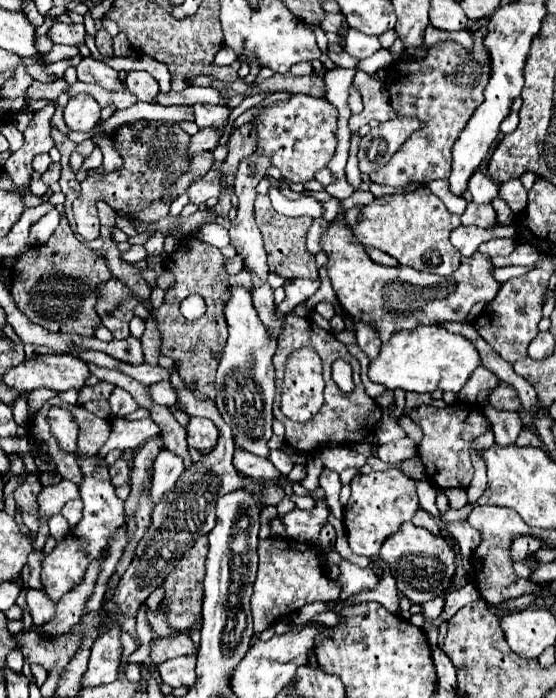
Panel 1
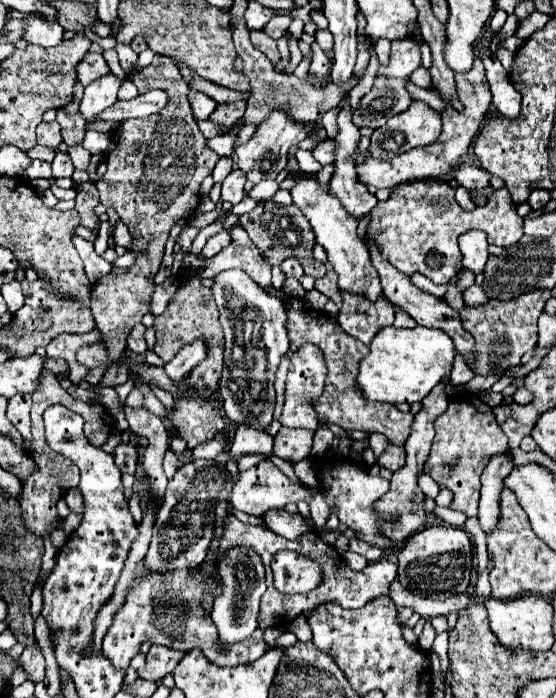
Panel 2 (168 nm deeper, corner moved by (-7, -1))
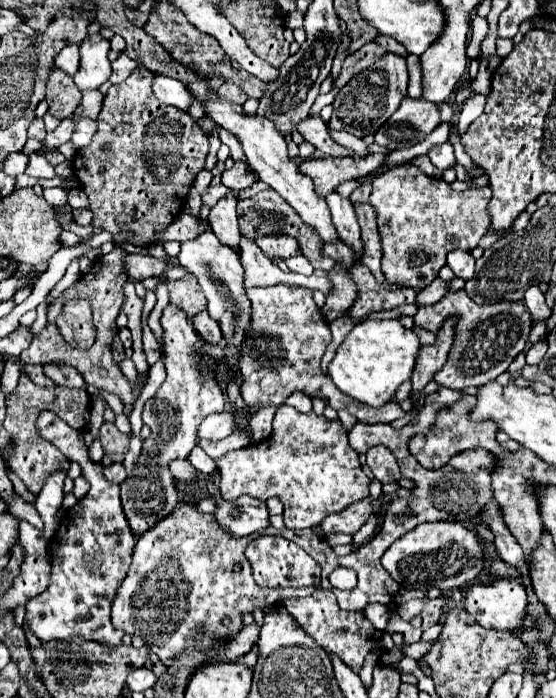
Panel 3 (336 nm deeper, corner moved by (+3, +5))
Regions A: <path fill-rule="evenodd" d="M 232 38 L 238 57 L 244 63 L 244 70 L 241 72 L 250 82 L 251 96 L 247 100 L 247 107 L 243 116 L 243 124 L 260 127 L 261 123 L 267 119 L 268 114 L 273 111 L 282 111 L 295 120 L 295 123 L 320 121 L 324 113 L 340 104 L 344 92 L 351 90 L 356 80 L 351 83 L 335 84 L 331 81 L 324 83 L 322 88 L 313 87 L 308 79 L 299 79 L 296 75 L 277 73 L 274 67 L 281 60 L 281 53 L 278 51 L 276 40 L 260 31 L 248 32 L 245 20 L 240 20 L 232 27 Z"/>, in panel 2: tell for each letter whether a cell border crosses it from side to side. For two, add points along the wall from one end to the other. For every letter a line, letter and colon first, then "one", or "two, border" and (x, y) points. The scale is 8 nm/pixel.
A: two, border (249, 32), (251, 43), (274, 66)

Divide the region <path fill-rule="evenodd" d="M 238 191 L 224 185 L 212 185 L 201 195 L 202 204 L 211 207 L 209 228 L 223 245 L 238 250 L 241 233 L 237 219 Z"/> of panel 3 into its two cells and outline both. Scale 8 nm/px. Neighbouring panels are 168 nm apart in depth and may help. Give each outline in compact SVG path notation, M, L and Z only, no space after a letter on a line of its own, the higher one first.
M212 185L212 187L208 187L206 191L204 191L201 195L202 204L207 205L208 207L213 207L219 199L222 199L223 195L227 193L232 193L237 196L238 191L227 188L224 185Z
M227 193L210 209L207 217L209 228L223 245L238 250L241 233L237 219L238 198Z

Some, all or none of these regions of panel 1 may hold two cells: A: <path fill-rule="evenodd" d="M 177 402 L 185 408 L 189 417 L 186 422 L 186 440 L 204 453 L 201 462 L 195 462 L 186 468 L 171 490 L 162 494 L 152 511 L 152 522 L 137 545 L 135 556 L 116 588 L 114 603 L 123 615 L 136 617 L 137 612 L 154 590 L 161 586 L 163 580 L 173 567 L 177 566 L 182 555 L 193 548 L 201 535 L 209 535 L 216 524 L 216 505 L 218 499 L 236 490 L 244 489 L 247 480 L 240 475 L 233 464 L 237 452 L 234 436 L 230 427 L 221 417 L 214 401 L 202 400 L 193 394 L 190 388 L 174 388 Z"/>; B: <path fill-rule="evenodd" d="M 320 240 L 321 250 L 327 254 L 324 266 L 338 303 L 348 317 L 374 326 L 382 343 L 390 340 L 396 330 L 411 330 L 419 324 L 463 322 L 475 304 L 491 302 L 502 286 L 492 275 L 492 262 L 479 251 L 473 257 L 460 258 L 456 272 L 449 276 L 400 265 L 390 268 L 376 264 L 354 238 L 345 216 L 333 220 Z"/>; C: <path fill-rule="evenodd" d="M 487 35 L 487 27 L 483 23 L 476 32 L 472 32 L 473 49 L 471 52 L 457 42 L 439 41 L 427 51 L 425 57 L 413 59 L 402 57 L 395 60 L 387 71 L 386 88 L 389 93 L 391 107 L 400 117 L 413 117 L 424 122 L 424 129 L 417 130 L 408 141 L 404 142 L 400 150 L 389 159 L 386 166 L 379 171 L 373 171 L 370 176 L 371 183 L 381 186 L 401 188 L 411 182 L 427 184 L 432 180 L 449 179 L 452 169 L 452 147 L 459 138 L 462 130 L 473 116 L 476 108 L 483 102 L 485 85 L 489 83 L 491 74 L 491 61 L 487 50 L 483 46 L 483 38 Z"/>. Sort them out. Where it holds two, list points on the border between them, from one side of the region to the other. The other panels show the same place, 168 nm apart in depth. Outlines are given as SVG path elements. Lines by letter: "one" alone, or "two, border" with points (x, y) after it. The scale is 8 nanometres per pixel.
A: two, border (189, 417), (206, 417), (218, 430), (216, 443), (204, 453)
B: one
C: one

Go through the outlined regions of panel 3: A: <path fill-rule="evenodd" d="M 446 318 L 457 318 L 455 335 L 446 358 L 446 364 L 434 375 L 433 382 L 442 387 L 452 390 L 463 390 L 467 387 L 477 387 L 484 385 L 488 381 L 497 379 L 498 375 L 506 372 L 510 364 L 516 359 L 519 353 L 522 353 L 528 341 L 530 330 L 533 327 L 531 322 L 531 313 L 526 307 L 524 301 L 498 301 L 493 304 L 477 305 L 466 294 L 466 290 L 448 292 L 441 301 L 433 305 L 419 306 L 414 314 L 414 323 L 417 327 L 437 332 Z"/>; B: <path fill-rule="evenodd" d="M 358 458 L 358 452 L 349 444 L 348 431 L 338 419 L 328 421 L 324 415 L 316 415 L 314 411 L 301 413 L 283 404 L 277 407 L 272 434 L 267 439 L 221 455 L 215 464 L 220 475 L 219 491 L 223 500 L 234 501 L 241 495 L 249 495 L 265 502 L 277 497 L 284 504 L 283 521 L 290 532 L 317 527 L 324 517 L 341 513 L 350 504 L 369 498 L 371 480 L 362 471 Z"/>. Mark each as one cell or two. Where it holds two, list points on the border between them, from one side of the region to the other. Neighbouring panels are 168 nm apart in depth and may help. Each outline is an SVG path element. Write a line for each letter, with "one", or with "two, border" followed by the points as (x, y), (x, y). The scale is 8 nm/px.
A: one
B: one

